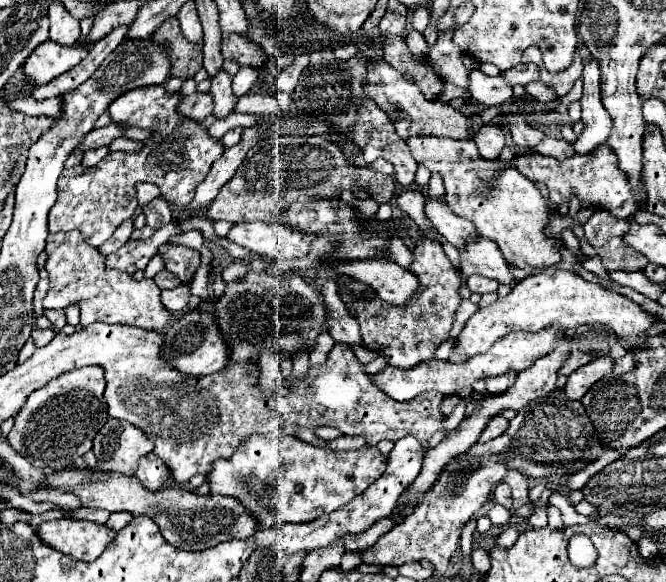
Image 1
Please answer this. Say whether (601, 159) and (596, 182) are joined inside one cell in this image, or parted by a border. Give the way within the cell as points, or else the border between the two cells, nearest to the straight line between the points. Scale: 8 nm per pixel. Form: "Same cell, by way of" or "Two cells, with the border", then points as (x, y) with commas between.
Same cell, by way of (597, 171)

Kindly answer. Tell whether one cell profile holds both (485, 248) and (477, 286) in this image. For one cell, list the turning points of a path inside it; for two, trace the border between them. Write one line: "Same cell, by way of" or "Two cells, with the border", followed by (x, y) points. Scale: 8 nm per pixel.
Two cells, with the border (465, 278), (469, 278), (472, 276), (483, 276), (498, 281), (500, 284)

